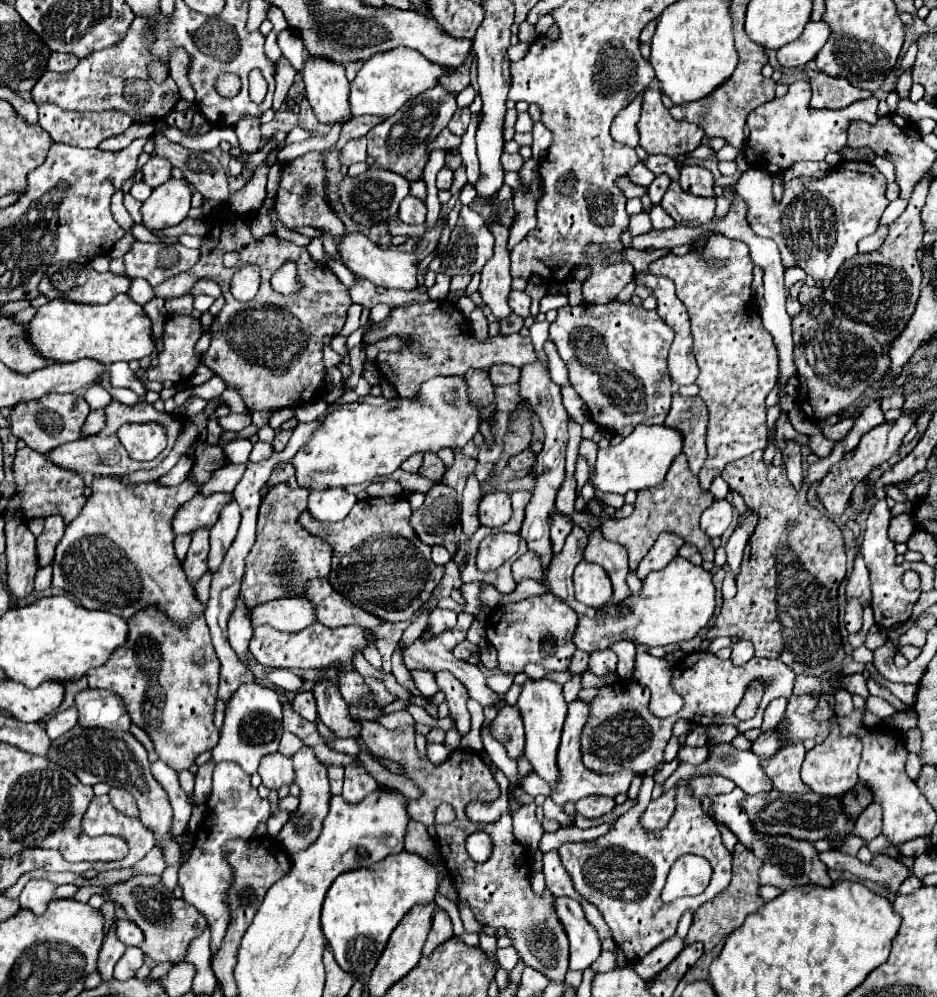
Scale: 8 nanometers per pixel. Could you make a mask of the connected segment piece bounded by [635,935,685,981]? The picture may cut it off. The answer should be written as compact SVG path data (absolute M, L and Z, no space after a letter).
M673 935L667 941L663 941L661 945L657 945L651 953L647 953L641 961L637 961L635 971L643 979L653 981L683 949L685 949L685 939L679 935Z

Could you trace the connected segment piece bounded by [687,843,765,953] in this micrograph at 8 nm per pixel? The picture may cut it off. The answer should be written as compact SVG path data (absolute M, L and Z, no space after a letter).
M741 843L735 845L735 849L731 851L731 855L733 855L733 879L731 879L729 887L723 893L715 895L711 901L703 903L695 911L693 925L689 929L687 945L701 941L701 943L705 943L705 953L713 951L717 943L721 943L723 939L727 939L729 933L733 929L737 929L745 921L745 917L749 913L753 913L753 909L757 909L757 907L761 907L765 903L761 899L761 895L759 895L759 887L761 887L761 883L759 883L759 869L763 867L763 861L759 857L755 857L749 847L745 847Z

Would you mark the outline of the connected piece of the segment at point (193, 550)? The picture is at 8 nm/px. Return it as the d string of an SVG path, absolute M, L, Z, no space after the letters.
M199 529L193 533L191 547L187 551L187 557L183 559L183 571L191 585L195 585L195 581L199 581L209 571L207 553L209 553L209 529Z

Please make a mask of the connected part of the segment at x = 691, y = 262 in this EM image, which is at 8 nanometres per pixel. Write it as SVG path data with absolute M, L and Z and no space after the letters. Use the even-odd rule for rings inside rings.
M711 237L709 243L705 245L703 253L687 253L687 255L667 255L649 265L649 271L655 275L667 275L675 281L677 285L677 297L683 301L687 307L687 313L691 317L691 333L693 333L693 355L699 365L699 377L697 377L697 387L699 387L699 397L703 399L707 413L709 413L709 425L707 425L707 461L703 469L699 471L697 479L703 491L709 491L711 481L721 475L727 463L751 455L757 449L767 447L767 423L765 423L765 399L767 393L775 387L777 383L777 373L779 373L779 355L777 347L773 343L771 333L761 323L759 317L759 307L751 295L751 271L753 271L753 261L749 257L747 245L741 241L731 241L729 237ZM709 261L715 261L711 267L707 265Z

